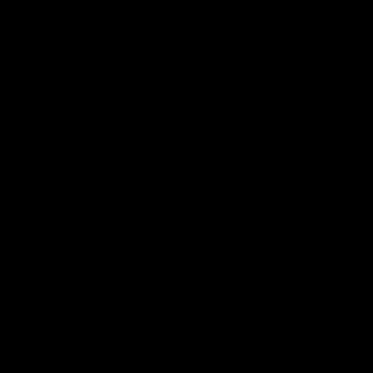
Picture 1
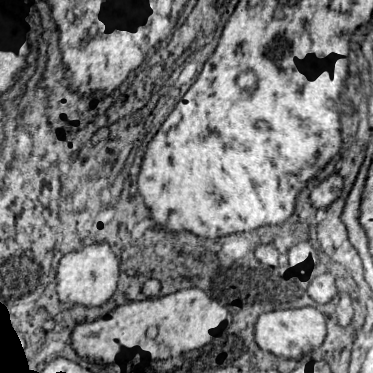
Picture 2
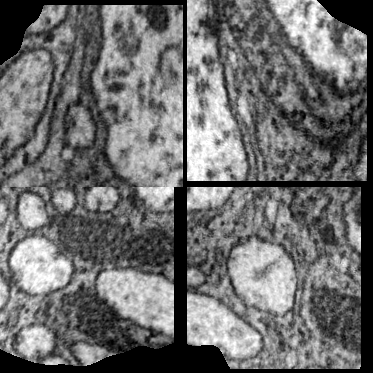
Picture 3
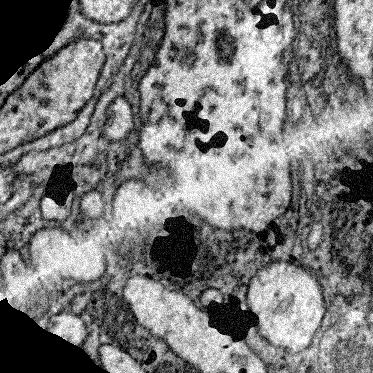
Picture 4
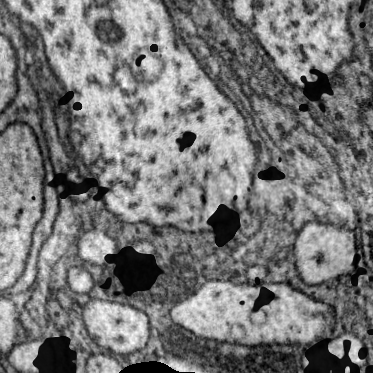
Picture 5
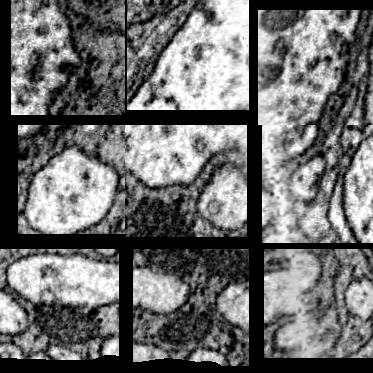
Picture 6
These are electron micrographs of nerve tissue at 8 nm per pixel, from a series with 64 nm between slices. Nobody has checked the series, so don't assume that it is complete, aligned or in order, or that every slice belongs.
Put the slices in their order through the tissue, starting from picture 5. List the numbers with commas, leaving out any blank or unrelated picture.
5, 2, 3, 4, 6

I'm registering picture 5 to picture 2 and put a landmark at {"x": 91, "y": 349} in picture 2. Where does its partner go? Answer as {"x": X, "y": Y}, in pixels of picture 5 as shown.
{"x": 319, "y": 326}

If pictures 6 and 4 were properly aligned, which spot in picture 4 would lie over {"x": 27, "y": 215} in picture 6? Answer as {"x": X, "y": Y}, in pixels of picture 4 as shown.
{"x": 308, "y": 343}

